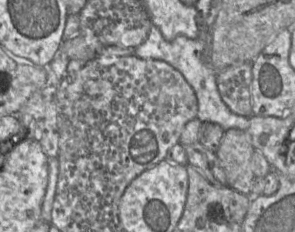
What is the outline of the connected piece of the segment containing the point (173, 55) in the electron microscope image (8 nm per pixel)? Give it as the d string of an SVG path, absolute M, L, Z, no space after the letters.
M206 19L206 30L200 33L198 38L190 39L179 35L172 41L166 41L159 29L151 25L149 34L145 41L134 49L129 55L135 54L141 59L161 60L182 74L184 79L193 89L197 98L197 118L201 123L211 122L220 125L225 131L229 129L241 129L246 131L250 125L250 117L244 117L233 113L223 102L217 87L216 71L208 63L207 41L210 30L208 30Z

